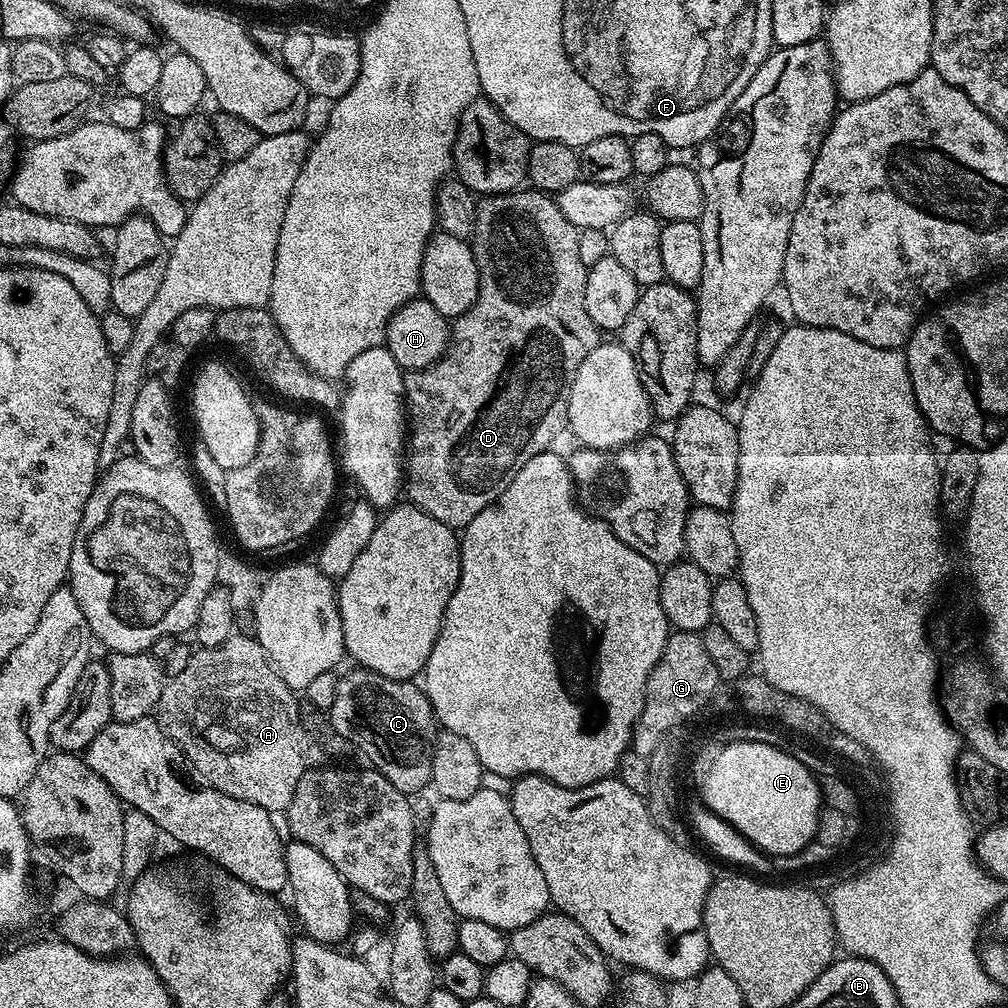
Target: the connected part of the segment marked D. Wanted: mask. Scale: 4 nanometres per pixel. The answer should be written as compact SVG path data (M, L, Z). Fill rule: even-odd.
M517 190L500 192L497 196L485 196L476 205L475 220L472 223L470 243L474 262L478 266L478 296L466 314L455 317L450 324L448 349L443 356L417 372L408 372L404 377L404 398L406 416L410 421L410 435L406 440L406 496L411 503L422 509L430 518L438 518L447 528L463 530L486 506L490 506L514 482L514 474L530 462L538 454L549 451L552 444L560 436L560 431L568 428L568 399L570 386L574 382L574 374L578 374L578 366L601 343L602 333L590 322L590 314L586 314L586 278L588 267L578 254L578 238L580 229L576 228L558 210L555 199L551 195L535 190Z

